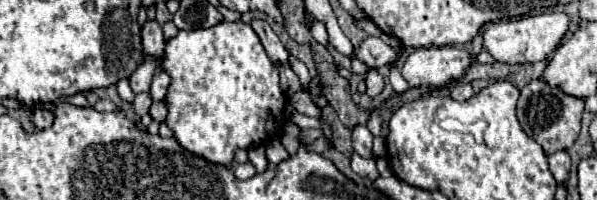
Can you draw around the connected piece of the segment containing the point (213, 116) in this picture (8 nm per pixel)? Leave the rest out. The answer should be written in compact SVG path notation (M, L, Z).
M221 22L207 30L179 32L175 40L167 40L161 68L173 80L169 86L169 96L165 98L169 108L165 124L173 130L177 142L185 150L199 154L209 162L231 166L237 148L249 148L251 144L261 144L279 134L285 120L283 106L287 102L279 88L279 70L275 64L271 64L255 30L249 24Z

